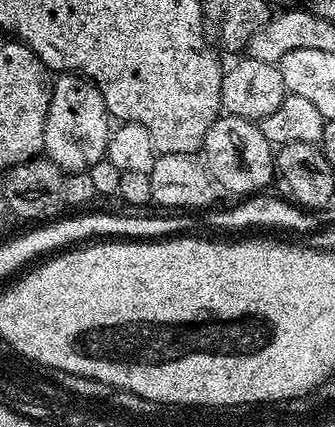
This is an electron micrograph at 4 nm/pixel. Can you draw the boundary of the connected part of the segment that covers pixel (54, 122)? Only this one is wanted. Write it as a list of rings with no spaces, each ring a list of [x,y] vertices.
[[[64,73],[59,77],[61,78],[56,83],[53,82],[50,91],[43,152],[46,154],[47,160],[53,161],[61,171],[83,173],[94,163],[105,160],[110,136],[110,124],[108,125],[110,114],[105,107],[101,92],[87,78],[73,73]]]

